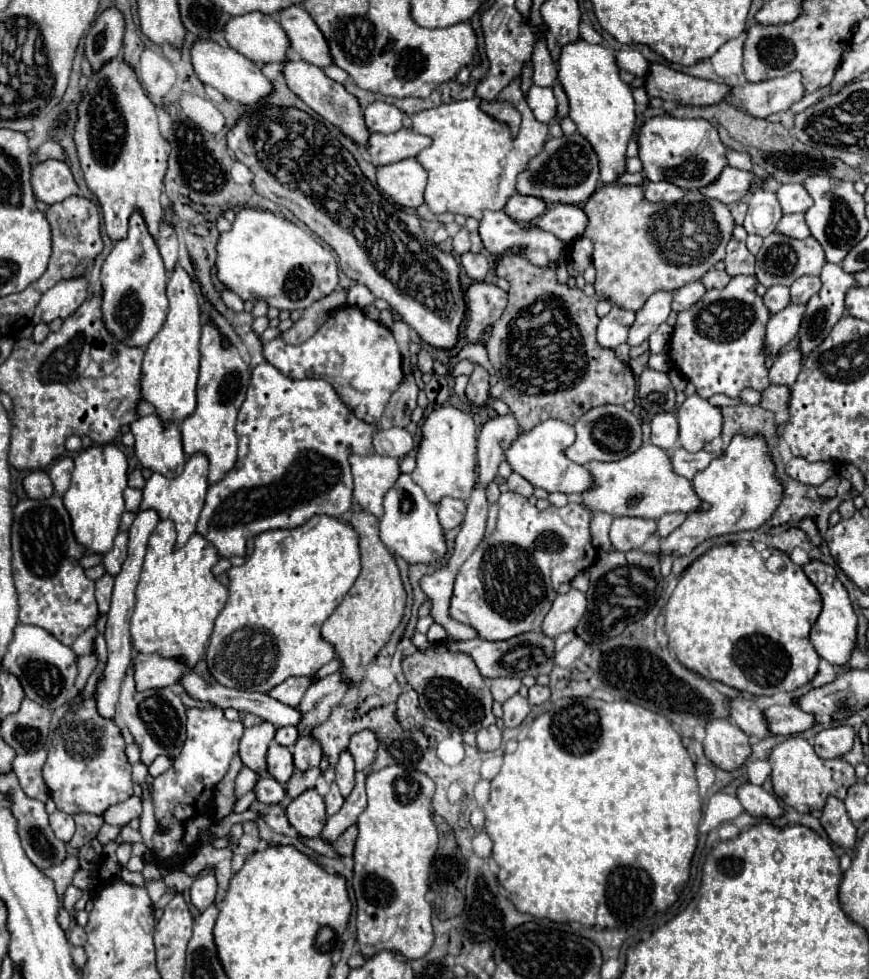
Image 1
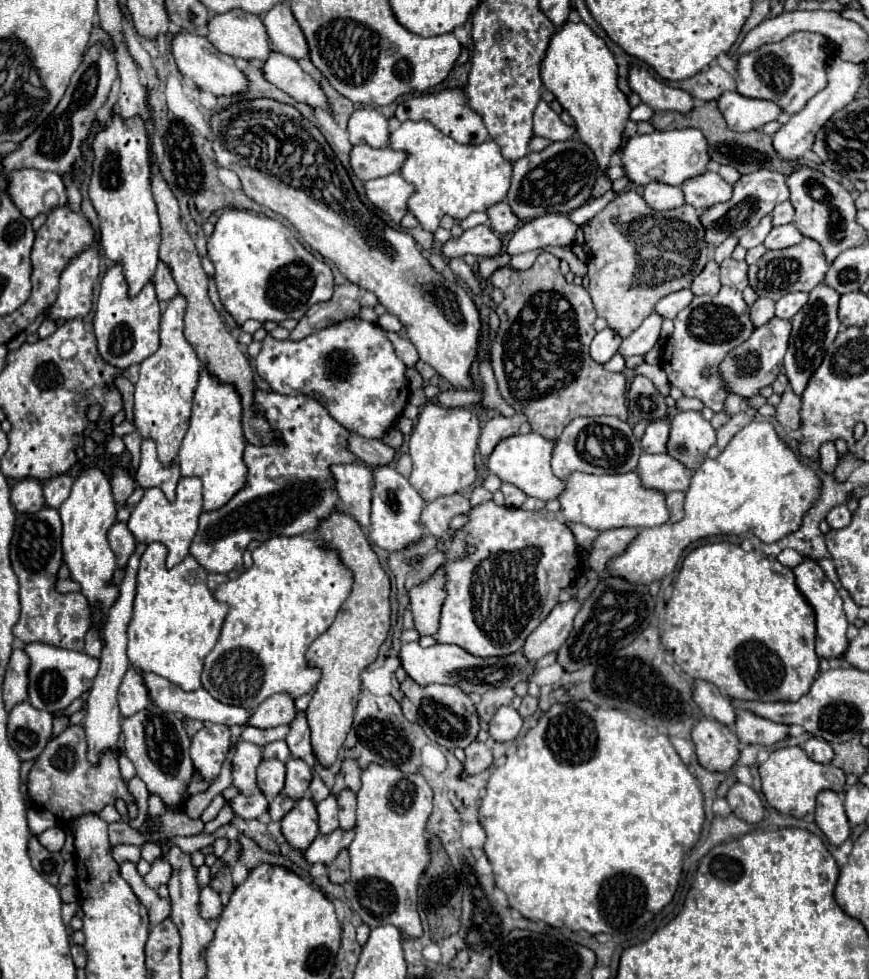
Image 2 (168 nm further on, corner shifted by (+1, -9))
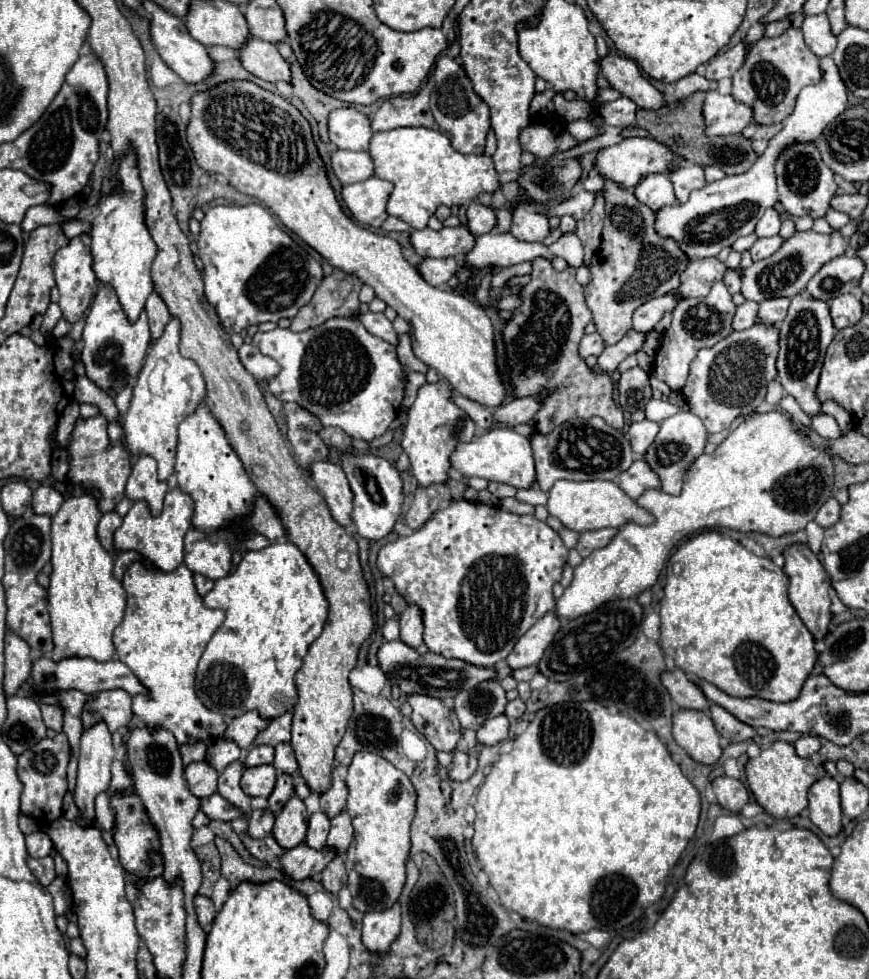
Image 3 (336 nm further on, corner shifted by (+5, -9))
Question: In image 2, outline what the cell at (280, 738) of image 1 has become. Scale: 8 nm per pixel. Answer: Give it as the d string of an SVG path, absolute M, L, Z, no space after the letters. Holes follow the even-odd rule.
M284 740L270 742L270 744L264 746L264 758L276 758L276 760L286 762L290 758L290 750L286 748L286 742Z

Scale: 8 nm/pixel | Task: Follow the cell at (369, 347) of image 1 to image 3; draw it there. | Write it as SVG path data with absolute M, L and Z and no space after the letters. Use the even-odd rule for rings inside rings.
M330 318L318 328L304 332L292 332L276 326L270 332L256 332L252 344L282 366L282 372L270 382L270 392L282 402L298 404L312 412L324 426L338 426L352 438L370 442L382 436L400 412L404 398L404 370L398 362L396 348L370 334L358 318Z

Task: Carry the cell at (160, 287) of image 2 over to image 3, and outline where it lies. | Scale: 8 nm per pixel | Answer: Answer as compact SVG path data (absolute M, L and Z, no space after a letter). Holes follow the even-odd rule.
M152 292L152 296L146 302L146 314L148 314L148 326L150 326L152 342L156 342L172 318L166 304L160 300L160 296L156 292Z

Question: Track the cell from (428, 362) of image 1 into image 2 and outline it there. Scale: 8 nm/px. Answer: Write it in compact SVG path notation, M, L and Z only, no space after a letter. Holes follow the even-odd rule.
M386 332L386 336L392 340L392 344L396 348L396 354L404 360L404 364L406 366L416 366L416 362L418 362L418 350L414 348L414 344L410 340L406 340L406 338L400 338L394 332Z

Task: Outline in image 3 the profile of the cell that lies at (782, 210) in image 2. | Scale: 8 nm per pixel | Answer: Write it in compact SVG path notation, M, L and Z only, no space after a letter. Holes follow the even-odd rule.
M768 208L766 212L764 212L764 216L758 220L758 224L756 224L756 236L776 236L778 234L778 230L780 230L780 216L778 216L778 212L774 210L774 208Z

